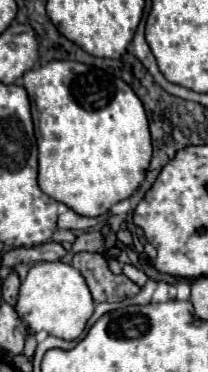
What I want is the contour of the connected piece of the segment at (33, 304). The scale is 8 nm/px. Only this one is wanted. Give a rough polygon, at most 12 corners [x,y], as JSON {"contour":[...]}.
{"contour":[[38,262],[16,312],[30,332],[76,340],[94,312],[84,276]]}

